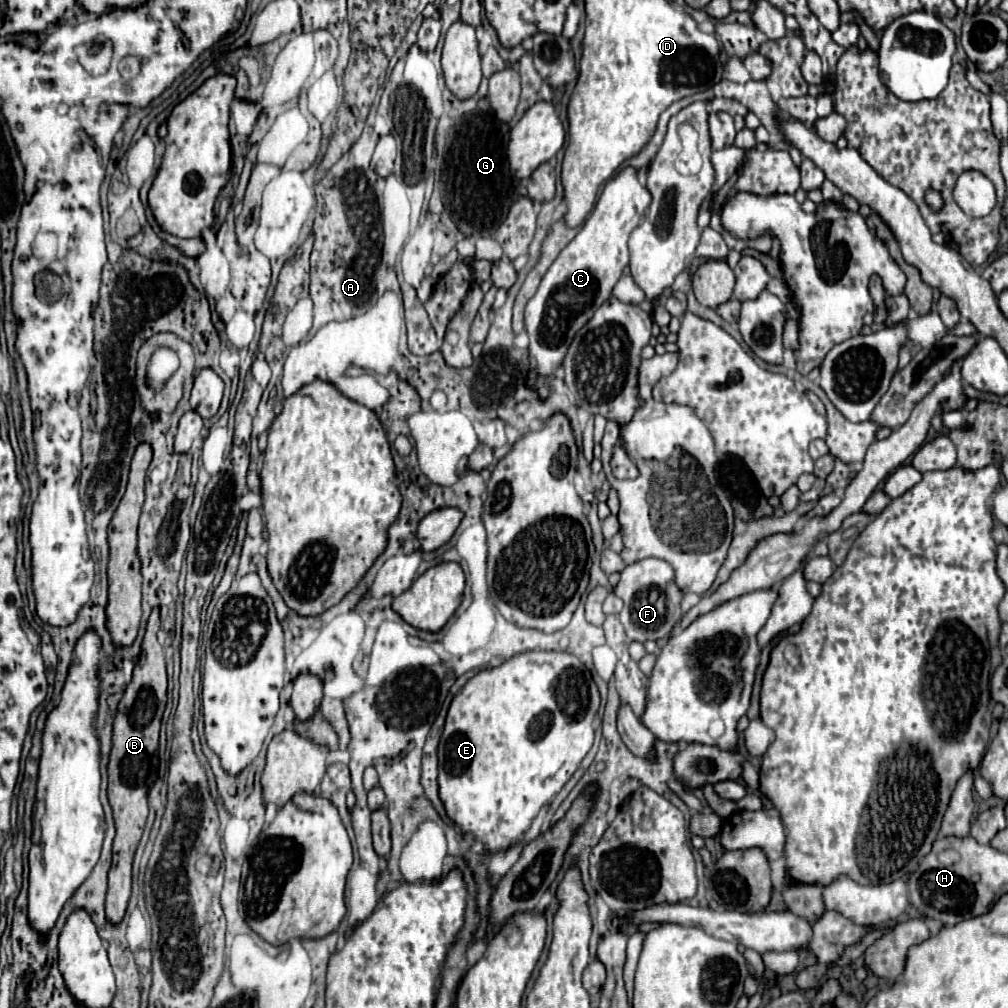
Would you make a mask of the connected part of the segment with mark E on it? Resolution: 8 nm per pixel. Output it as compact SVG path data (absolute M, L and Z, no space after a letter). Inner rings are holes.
M541 649L527 651L527 653L519 653L511 659L507 659L499 667L479 671L473 679L467 681L467 685L451 701L445 729L443 729L441 743L439 743L439 797L445 805L449 819L455 821L455 825L461 825L461 829L465 833L473 833L473 837L477 841L483 841L487 845L487 851L499 851L499 849L505 849L505 847L513 845L515 841L519 841L523 837L523 833L531 827L531 821L541 811L541 807L545 803L549 803L561 791L561 787L571 779L571 775L575 773L575 769L579 767L579 763L583 761L587 751L591 749L593 735L595 735L593 719L597 715L597 709L599 709L599 689L591 677L589 669L575 655L569 655L569 653L541 651Z

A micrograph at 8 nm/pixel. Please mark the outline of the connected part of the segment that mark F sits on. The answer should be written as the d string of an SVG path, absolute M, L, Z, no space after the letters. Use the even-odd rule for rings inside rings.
M643 559L623 569L621 579L613 593L623 599L625 607L619 613L619 621L631 641L645 643L647 639L663 639L671 633L675 623L679 621L679 603L681 603L681 591L673 581L673 569L663 559Z

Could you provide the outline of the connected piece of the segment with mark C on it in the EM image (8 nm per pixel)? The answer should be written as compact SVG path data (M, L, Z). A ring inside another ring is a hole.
M635 167L621 169L611 181L607 181L591 217L575 239L561 251L551 269L545 273L537 293L525 307L525 327L529 333L529 355L537 361L529 373L529 385L533 385L541 397L551 391L551 375L557 365L563 363L567 347L573 335L593 317L595 309L611 297L613 285L619 281L623 267L629 263L627 239L631 231L643 221L645 211L651 205L651 193L637 179Z

